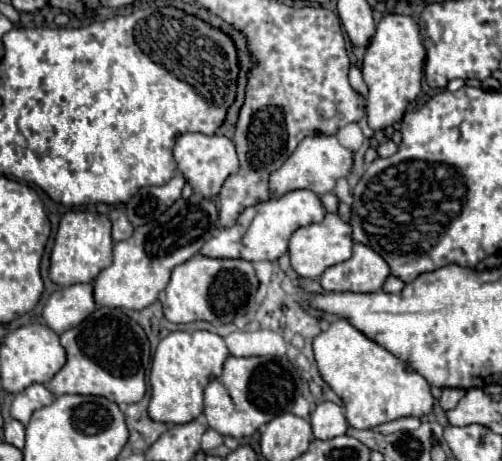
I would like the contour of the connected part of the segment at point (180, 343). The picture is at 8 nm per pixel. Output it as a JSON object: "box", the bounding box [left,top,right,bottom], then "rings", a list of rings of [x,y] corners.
{"box":[148,331,228,423],"rings":[[[174,331],[164,337],[152,358],[148,377],[150,401],[148,415],[162,423],[188,423],[194,421],[204,405],[204,387],[220,377],[222,365],[228,357],[224,339],[212,331]]]}

